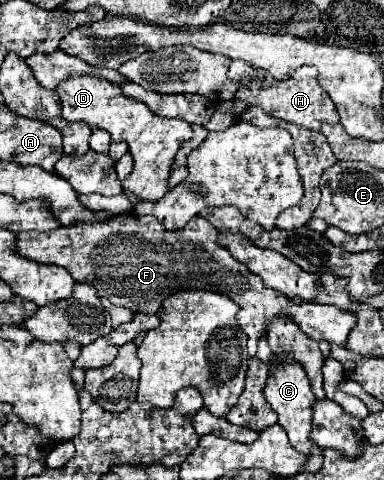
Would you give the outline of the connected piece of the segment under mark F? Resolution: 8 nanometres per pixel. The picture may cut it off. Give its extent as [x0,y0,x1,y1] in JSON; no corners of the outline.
[18,213,356,357]

